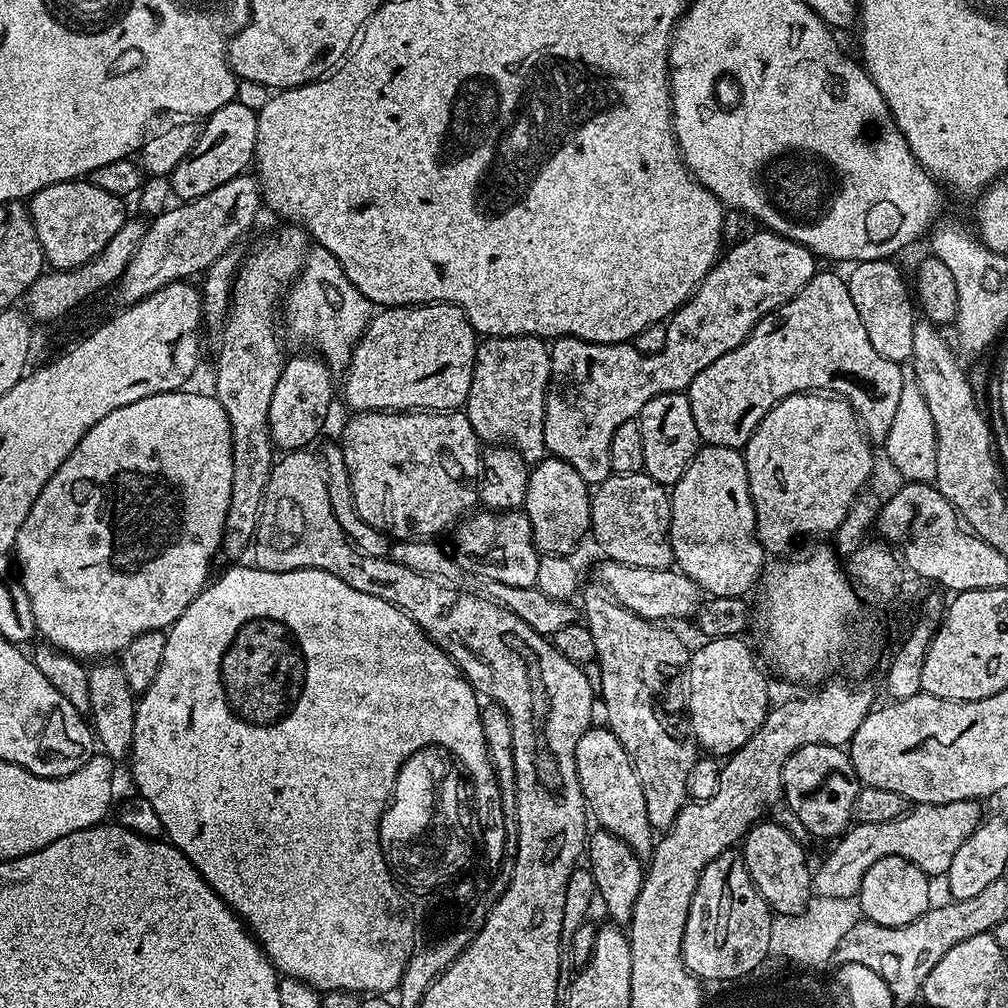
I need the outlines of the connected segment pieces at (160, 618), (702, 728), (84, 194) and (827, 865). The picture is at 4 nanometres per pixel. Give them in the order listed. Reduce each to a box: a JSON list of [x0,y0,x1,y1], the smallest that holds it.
[[14,390,234,658],[688,636,770,758],[26,179,126,270],[812,800,982,898]]

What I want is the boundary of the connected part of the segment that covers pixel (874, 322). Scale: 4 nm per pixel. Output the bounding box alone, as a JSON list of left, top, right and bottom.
[847,259,918,365]

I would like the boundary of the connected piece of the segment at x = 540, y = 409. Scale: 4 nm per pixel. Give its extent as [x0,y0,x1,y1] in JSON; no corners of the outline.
[466,336,552,466]

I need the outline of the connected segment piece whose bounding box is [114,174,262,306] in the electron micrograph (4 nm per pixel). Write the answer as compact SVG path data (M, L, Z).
M241 174L218 186L218 190L202 194L202 198L186 200L175 206L177 208L164 208L153 219L157 220L148 224L138 250L134 250L134 258L130 258L130 266L126 266L116 281L114 293L120 306L142 302L142 298L162 290L167 284L199 277L219 256L233 251L237 247L235 244L251 230L256 215L262 212L260 181L255 175Z

